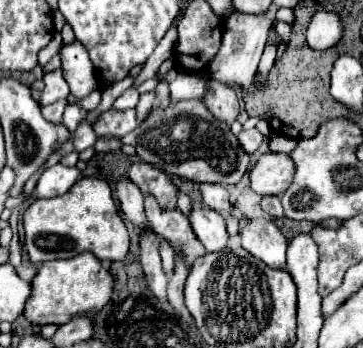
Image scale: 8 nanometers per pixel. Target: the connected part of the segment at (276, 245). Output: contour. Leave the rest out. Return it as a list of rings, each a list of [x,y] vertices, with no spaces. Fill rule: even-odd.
[[[251,219],[241,229],[241,243],[253,257],[273,269],[285,269],[287,239],[271,219]]]

